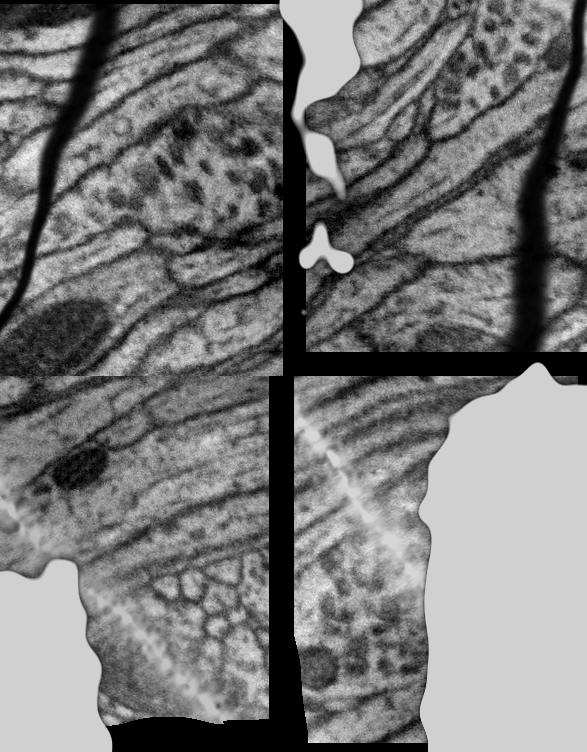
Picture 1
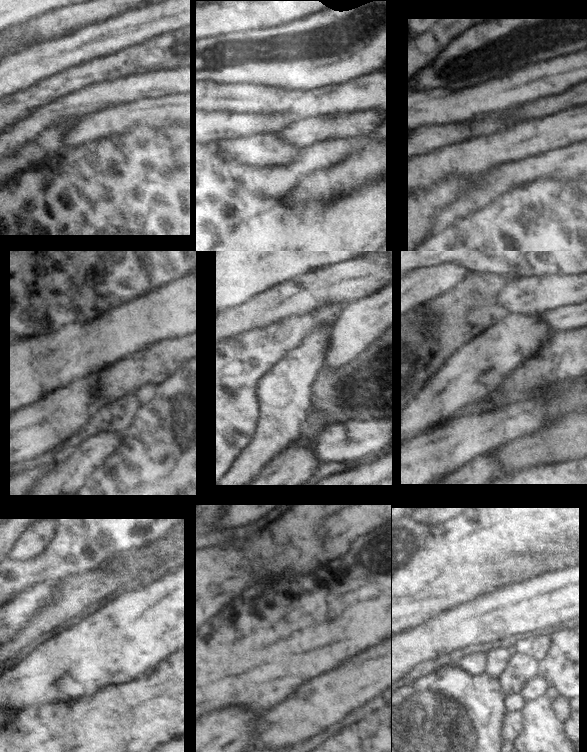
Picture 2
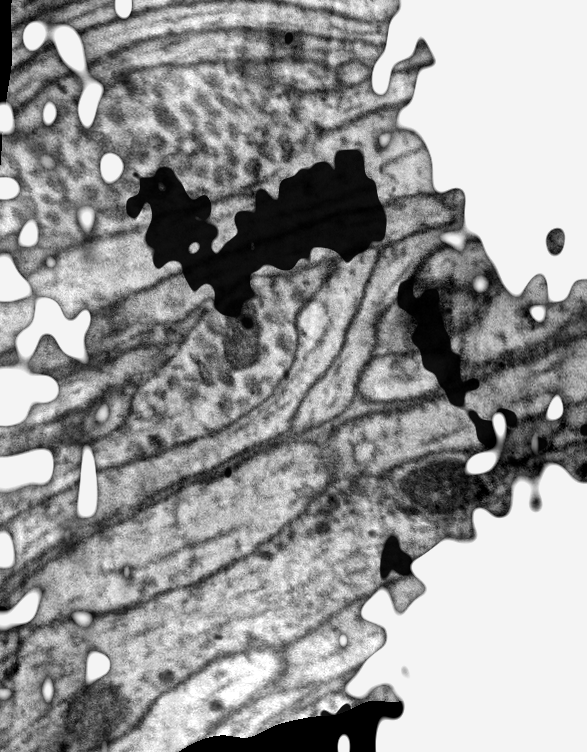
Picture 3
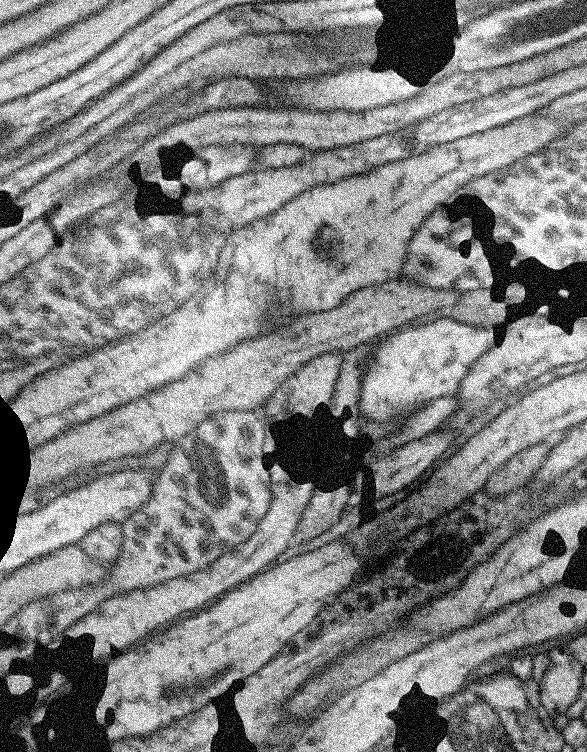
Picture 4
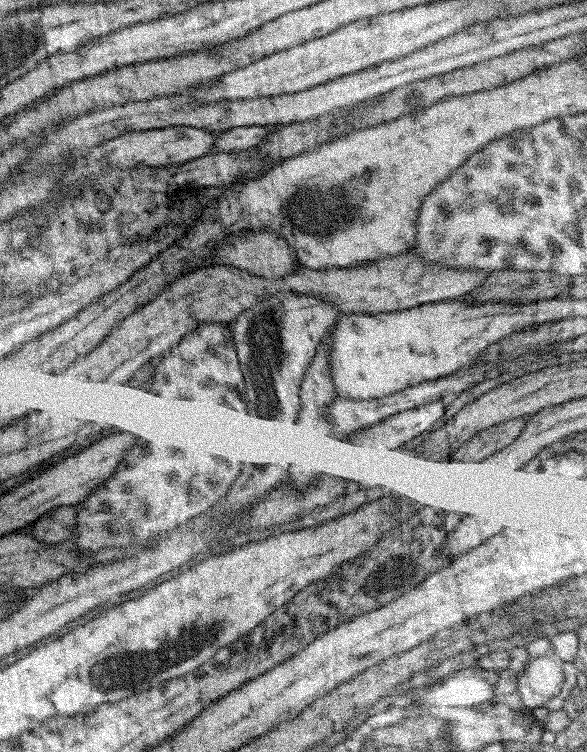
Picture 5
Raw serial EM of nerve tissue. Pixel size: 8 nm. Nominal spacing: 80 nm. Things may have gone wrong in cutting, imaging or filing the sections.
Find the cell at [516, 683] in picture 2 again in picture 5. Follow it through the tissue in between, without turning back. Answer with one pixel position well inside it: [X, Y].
[540, 680]

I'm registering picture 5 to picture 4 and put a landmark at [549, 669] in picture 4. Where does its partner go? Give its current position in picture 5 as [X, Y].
[528, 661]

